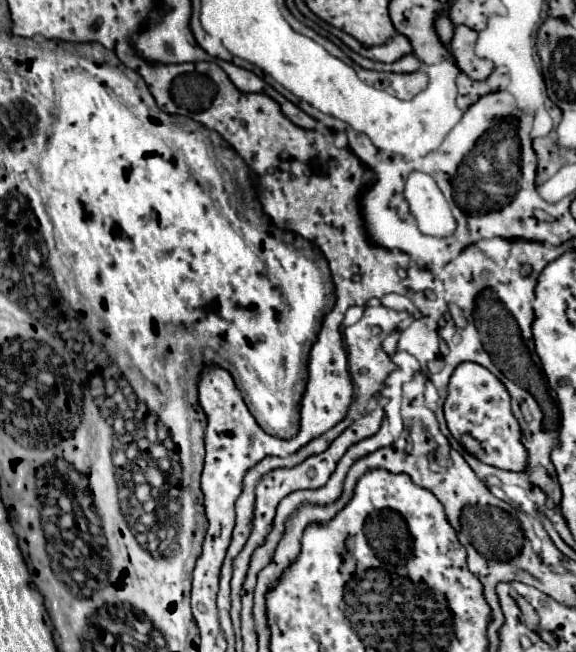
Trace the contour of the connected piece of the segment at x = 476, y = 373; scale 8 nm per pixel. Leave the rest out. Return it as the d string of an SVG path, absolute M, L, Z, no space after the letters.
M460 363L454 369L444 401L444 415L452 437L460 441L470 455L506 471L526 467L526 449L520 443L518 421L510 411L510 395L502 381L486 367L478 363Z

